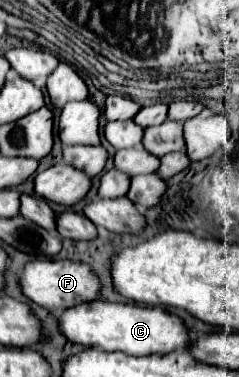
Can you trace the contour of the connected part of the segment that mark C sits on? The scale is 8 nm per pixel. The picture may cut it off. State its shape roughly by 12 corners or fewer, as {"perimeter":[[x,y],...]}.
{"perimeter":[[102,300],[56,316],[74,344],[136,356],[188,346],[162,308]]}

